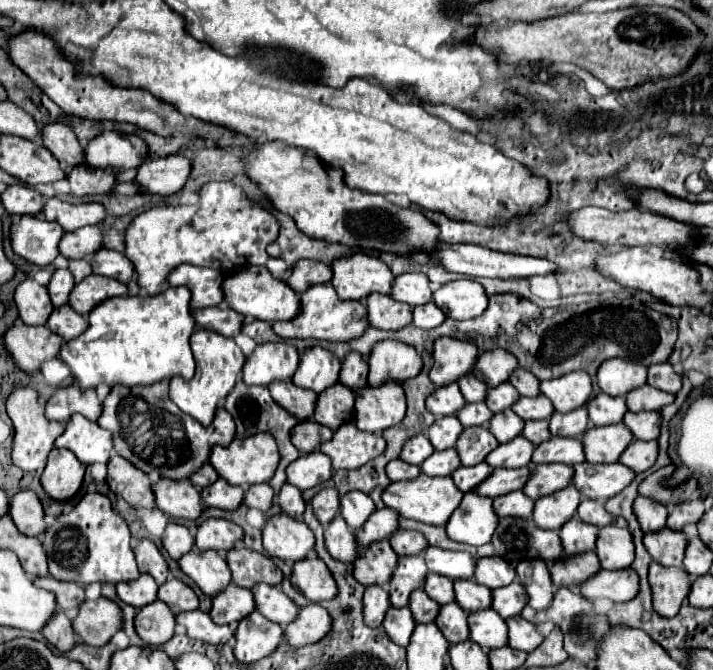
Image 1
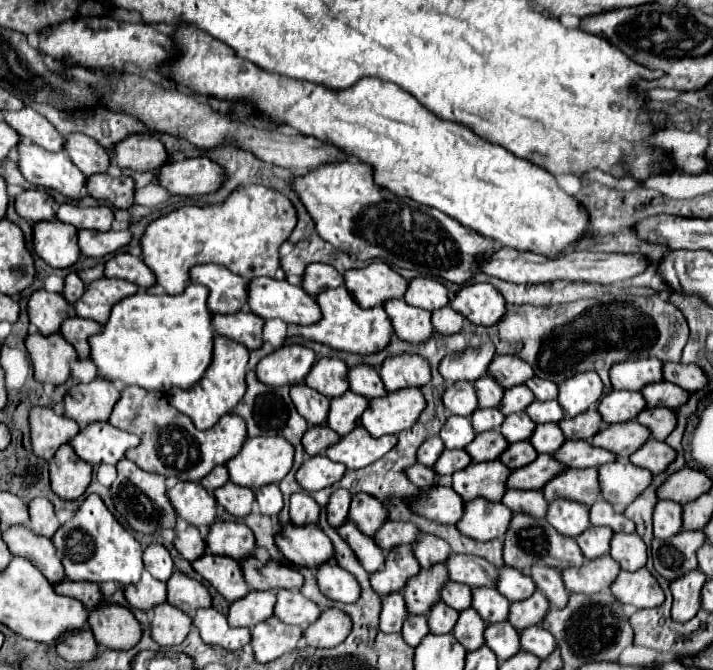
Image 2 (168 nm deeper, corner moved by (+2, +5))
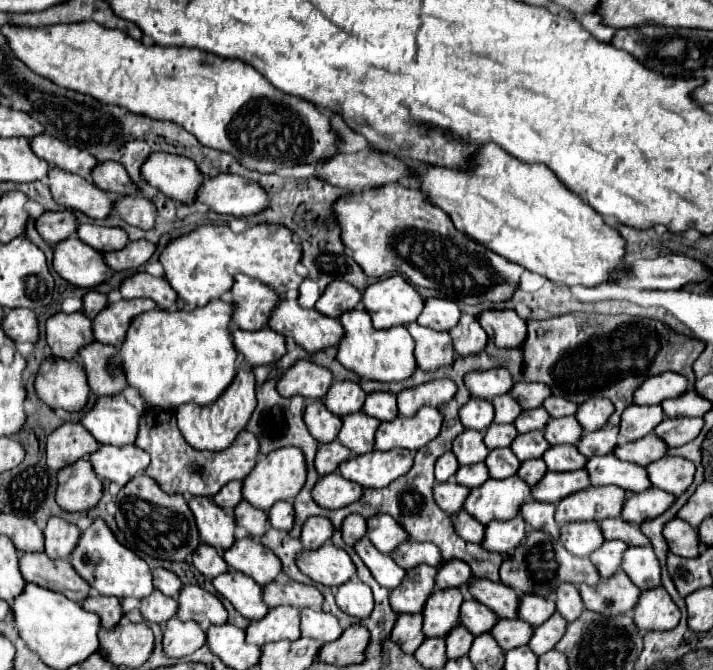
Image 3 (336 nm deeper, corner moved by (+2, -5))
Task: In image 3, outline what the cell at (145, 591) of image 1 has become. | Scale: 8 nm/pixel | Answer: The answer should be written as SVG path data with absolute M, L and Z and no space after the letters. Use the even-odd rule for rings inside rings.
M155 590L151 596L141 600L141 614L145 622L165 624L169 618L175 616L175 612L177 612L177 600L161 594L159 590Z

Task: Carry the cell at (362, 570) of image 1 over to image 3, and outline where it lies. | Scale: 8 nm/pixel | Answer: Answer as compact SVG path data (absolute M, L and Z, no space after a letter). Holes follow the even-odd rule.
M421 564L415 574L407 574L401 582L401 588L393 588L389 594L389 604L393 604L395 612L421 612L429 594L435 590L435 574L437 568L429 568Z

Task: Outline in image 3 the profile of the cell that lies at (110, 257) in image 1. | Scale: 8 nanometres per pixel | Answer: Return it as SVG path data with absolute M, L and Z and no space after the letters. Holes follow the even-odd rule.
M137 272L129 278L125 278L119 286L119 292L123 298L151 298L161 310L169 310L177 302L177 294L169 286L165 278L155 278L147 272Z

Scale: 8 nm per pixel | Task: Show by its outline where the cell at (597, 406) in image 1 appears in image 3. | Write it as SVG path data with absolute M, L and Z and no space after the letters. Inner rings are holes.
M629 404L619 422L619 434L623 442L633 442L649 434L663 420L663 412L659 406L637 406Z

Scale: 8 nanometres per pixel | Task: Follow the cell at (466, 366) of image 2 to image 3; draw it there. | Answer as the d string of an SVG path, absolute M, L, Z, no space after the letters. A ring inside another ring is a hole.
M489 368L481 372L467 372L465 374L465 386L469 388L471 396L475 398L485 398L491 400L499 394L507 394L513 386L513 380L507 372L507 368Z

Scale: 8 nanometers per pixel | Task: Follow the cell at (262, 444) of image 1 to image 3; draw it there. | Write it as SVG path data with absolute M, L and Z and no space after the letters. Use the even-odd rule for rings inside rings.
M285 446L285 448L279 448L279 450L273 450L269 452L267 456L263 456L253 472L243 480L243 498L255 506L255 508L261 508L261 510L267 510L271 508L277 500L293 500L299 490L303 488L305 484L305 476L307 476L307 470L305 470L305 458L303 458L303 452L295 446Z

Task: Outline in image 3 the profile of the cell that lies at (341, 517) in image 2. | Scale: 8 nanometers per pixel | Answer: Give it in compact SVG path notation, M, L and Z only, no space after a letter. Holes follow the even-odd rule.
M359 514L345 516L345 520L341 524L341 534L343 534L343 542L353 546L359 538L365 536L365 518Z

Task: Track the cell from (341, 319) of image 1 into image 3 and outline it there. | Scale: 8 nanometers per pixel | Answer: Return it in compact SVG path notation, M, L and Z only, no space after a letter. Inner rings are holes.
M361 308L355 312L343 312L339 322L345 330L343 340L335 346L335 358L351 372L359 374L361 378L379 380L379 382L401 382L409 378L415 370L415 356L413 356L413 338L409 336L405 326L377 330L371 324L369 314Z

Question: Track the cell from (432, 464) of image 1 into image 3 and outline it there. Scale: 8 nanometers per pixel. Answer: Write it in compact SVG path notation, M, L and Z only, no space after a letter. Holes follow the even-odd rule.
M483 462L471 464L471 466L459 466L459 472L455 476L455 480L461 482L463 486L467 486L467 488L481 486L487 478L489 478L489 474L487 474L487 466Z

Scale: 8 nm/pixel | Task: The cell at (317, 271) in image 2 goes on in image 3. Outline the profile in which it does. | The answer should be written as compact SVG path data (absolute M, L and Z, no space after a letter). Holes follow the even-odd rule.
M333 280L315 304L315 310L337 318L345 310L353 310L361 302L361 292L345 280Z

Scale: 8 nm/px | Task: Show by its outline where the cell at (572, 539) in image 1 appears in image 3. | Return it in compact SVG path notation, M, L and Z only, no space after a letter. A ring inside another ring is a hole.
M609 540L597 552L593 552L591 562L595 564L601 580L609 578L619 568L619 562L621 562L621 556L623 556L625 550L627 550L625 542L621 542L621 540Z

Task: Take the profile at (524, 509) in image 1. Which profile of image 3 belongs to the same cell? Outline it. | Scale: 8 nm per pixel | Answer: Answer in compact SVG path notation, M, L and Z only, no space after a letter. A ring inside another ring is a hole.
M529 500L521 506L521 512L519 512L525 520L527 526L531 526L533 530L543 530L551 536L559 536L559 526L553 518L555 514L555 506L553 504L545 504L545 502L537 502L537 500Z

